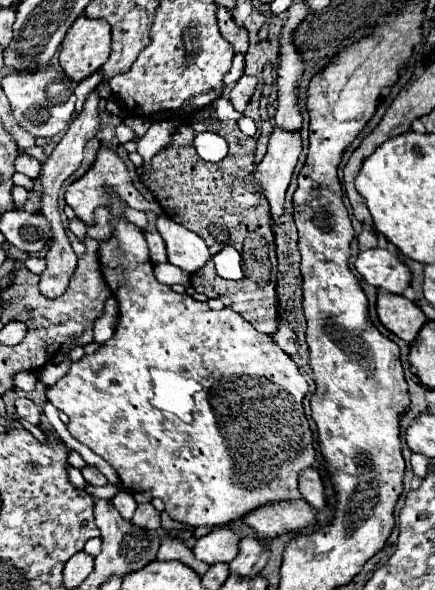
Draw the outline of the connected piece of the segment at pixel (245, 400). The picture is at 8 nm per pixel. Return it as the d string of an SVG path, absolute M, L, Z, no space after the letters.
M111 198L111 204L107 206L113 216L113 236L105 242L99 244L99 262L101 262L101 272L117 298L121 312L119 312L119 328L115 328L115 336L107 340L105 344L99 346L99 350L91 356L83 356L81 360L71 364L71 370L65 378L61 378L55 386L47 388L47 400L59 410L69 416L67 430L71 432L73 438L89 446L95 454L105 458L119 474L121 484L129 492L149 492L153 498L161 498L167 506L167 514L189 526L227 526L235 522L237 518L243 518L243 514L271 504L271 502L281 502L281 500L299 500L299 488L297 488L297 478L299 472L305 468L311 468L315 464L315 450L313 450L313 438L309 430L309 422L303 412L303 398L305 392L309 390L305 378L299 374L295 362L291 360L289 354L285 354L271 336L257 332L243 316L237 312L225 308L221 312L215 312L207 306L207 302L197 302L187 294L177 294L169 286L161 284L153 276L153 264L149 260L149 250L145 244L145 234L137 226L129 224L123 218L123 210L127 208L123 202L117 202Z

